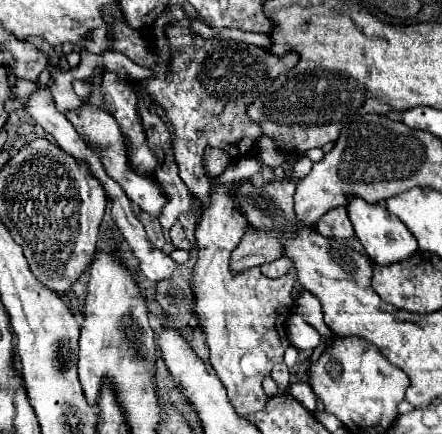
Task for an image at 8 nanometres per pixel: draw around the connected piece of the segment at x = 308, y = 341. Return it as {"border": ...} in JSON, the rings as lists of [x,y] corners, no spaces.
{"border":[[[291,313],[289,315],[289,321],[285,321],[285,329],[287,329],[287,337],[289,341],[293,343],[293,347],[297,349],[307,349],[307,351],[313,351],[319,341],[321,341],[321,335],[317,333],[317,329],[313,325],[309,325],[301,315],[297,313]]]}

